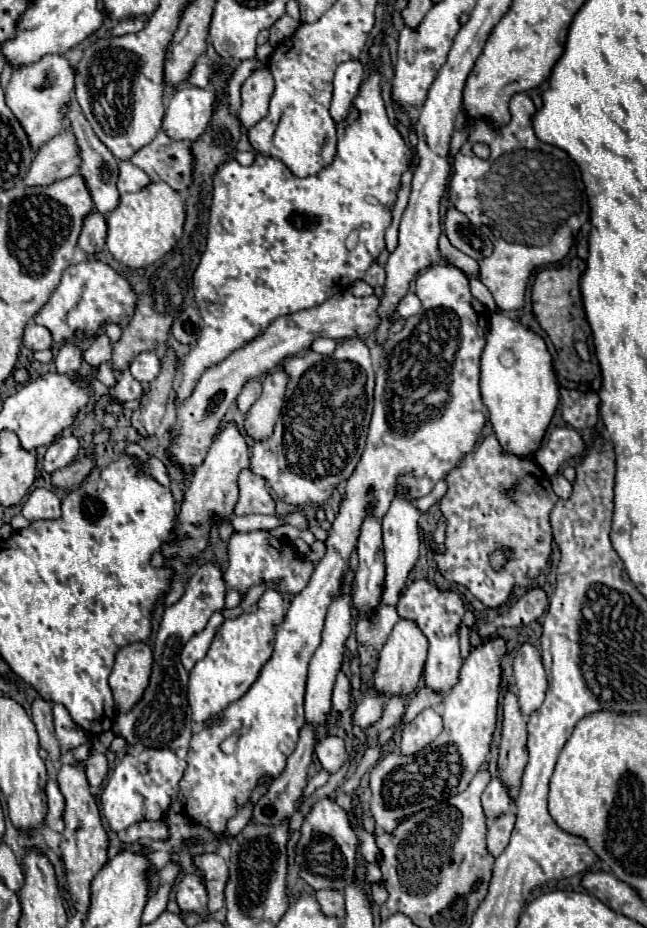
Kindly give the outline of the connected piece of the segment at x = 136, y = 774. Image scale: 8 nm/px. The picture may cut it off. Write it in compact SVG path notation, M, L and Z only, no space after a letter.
M144 749L142 753L128 753L122 757L122 761L114 767L114 773L110 775L104 793L100 797L102 811L106 815L106 821L112 831L122 833L132 823L140 821L158 821L164 816L164 811L172 799L176 799L178 783L184 775L186 761L180 759L170 749Z

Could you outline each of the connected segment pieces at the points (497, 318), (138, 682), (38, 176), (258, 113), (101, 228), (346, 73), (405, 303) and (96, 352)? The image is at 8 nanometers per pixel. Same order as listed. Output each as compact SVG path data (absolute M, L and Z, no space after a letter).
M494 313L486 335L486 347L480 357L480 393L504 451L534 455L540 449L540 441L560 399L558 389L552 355L544 339L522 323L502 313Z
M130 643L118 651L110 673L110 689L118 711L130 711L140 701L148 687L150 669L152 649L146 643Z
M72 127L46 141L32 161L26 185L52 185L54 181L76 175L80 167L80 147L76 143Z
M268 69L252 73L246 83L242 85L242 107L240 107L240 121L248 129L262 121L268 115L268 103L274 91L272 73Z
M94 211L84 221L82 233L78 237L78 247L84 253L94 255L94 253L100 253L104 249L104 241L106 241L106 223L104 223L104 217Z
M346 61L336 69L334 97L330 105L330 115L334 121L340 121L344 119L344 115L348 115L348 107L352 105L352 99L356 97L362 79L364 79L364 67L360 61Z
M408 293L402 301L400 301L400 307L396 311L396 317L410 317L416 315L420 311L420 299L414 295L414 293Z
M106 333L98 335L98 337L94 339L94 343L84 351L84 359L86 359L92 367L96 367L96 365L100 365L100 363L104 363L104 361L110 361L110 355L112 355L112 347L110 347L110 339L108 339Z

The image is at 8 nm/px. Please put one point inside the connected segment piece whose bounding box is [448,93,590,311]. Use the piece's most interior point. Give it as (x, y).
(528, 198)

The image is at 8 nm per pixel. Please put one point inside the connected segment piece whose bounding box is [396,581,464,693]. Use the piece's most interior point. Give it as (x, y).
(439, 615)

